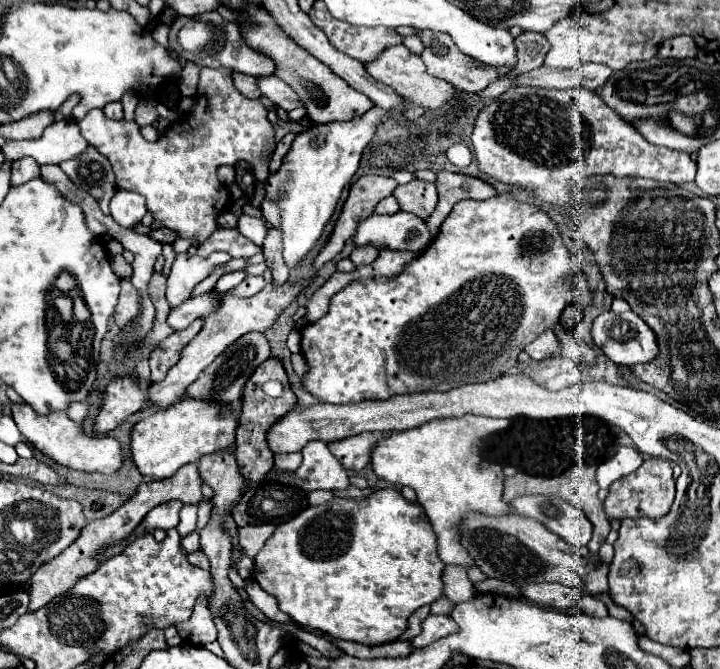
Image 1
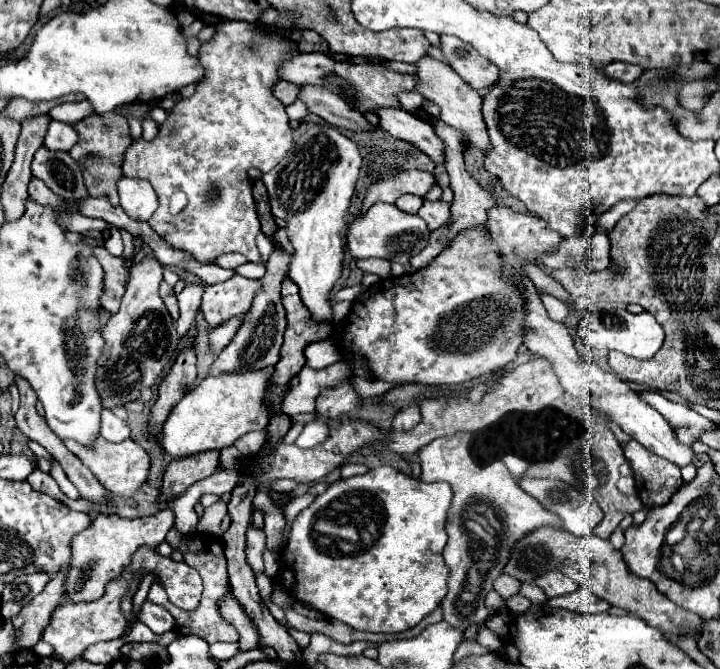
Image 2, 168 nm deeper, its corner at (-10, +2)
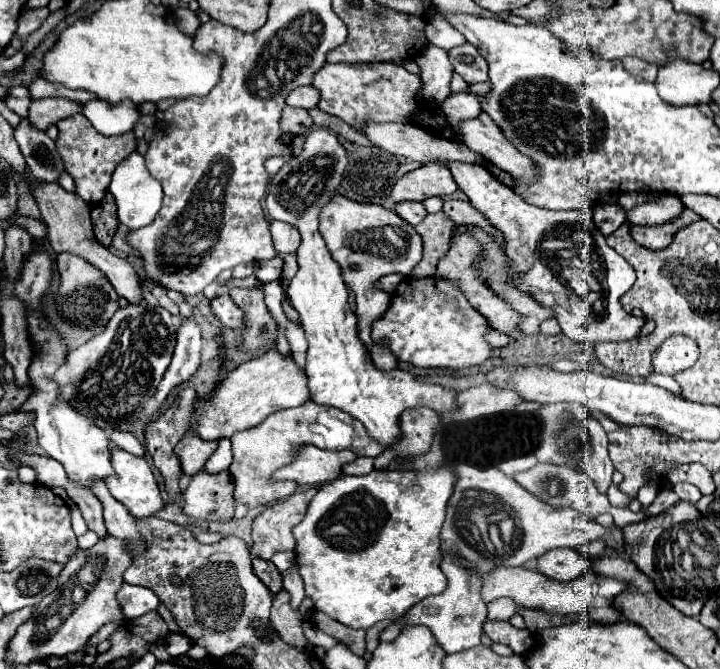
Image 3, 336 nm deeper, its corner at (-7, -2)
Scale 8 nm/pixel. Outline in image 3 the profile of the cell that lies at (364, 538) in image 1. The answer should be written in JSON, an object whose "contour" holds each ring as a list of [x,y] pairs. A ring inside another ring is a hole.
{"contour":[[[447,468],[375,470],[367,476],[341,476],[323,484],[303,520],[293,528],[297,540],[295,564],[305,586],[305,596],[333,620],[349,628],[367,630],[381,620],[399,620],[423,598],[441,594],[447,578],[439,568],[439,530],[453,484],[455,474]]]}

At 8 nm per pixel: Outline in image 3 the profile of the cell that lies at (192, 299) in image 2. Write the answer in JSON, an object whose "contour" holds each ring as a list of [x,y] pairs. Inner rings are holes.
{"contour":[[[193,316],[183,318],[177,328],[177,346],[169,370],[157,388],[157,400],[163,402],[165,396],[181,382],[187,382],[199,368],[201,358],[201,330]]]}

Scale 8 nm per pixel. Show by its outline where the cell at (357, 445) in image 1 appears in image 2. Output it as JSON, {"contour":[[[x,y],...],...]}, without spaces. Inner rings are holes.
{"contour":[[[412,404],[408,406],[408,410],[400,410],[394,420],[392,420],[392,428],[398,428],[398,430],[412,430],[418,422],[420,422],[420,406],[418,404]]]}

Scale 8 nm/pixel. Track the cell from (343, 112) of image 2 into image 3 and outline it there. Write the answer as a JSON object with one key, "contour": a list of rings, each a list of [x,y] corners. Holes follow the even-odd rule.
{"contour":[[[365,122],[363,124],[363,136],[377,148],[397,154],[397,156],[405,156],[409,160],[417,160],[417,162],[439,162],[439,160],[453,160],[453,162],[471,162],[471,164],[481,164],[483,158],[475,152],[471,152],[467,146],[463,144],[455,144],[449,142],[445,138],[437,138],[433,134],[427,134],[423,128],[419,126],[411,126],[411,124],[395,124],[395,122]]]}

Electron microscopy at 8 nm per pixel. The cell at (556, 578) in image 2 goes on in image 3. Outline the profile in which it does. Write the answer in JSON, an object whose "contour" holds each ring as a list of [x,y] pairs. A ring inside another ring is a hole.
{"contour":[[[555,548],[537,558],[537,570],[557,582],[571,582],[589,568],[589,560],[577,550]]]}

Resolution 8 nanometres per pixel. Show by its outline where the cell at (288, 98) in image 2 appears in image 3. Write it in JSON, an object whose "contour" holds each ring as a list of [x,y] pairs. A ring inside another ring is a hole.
{"contour":[[[301,86],[289,92],[287,96],[287,104],[289,106],[297,106],[297,108],[315,108],[319,102],[319,92],[311,86]]]}

